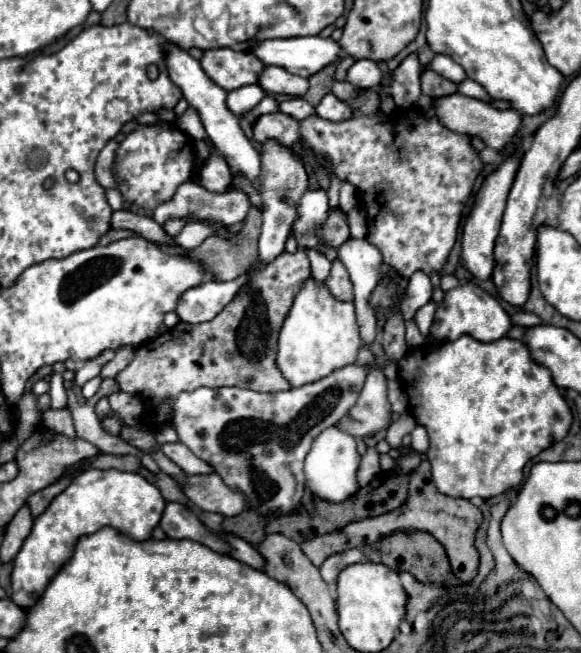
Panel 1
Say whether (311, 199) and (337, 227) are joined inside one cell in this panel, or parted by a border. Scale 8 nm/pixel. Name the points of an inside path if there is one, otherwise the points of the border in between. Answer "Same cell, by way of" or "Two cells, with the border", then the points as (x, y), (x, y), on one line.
Two cells, with the border (331, 210), (328, 220), (326, 221), (326, 224), (324, 225), (324, 227), (322, 227), (321, 236), (328, 245), (339, 247)

